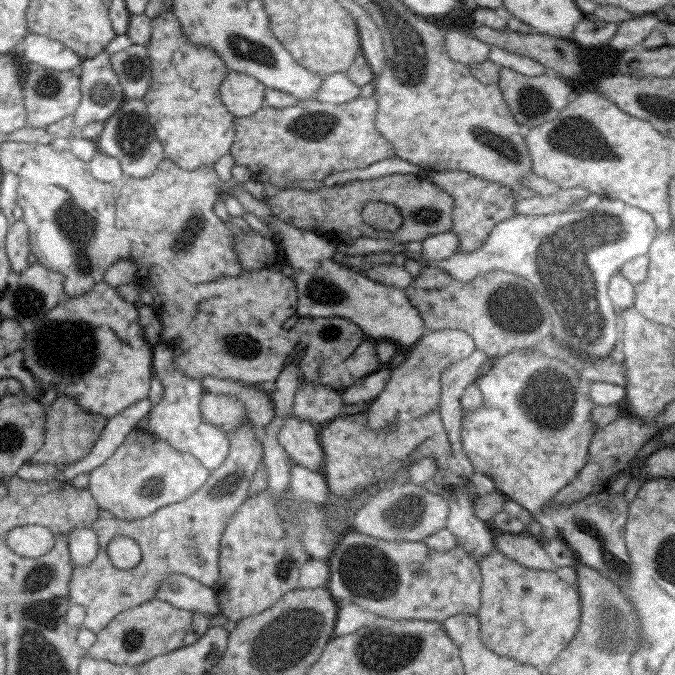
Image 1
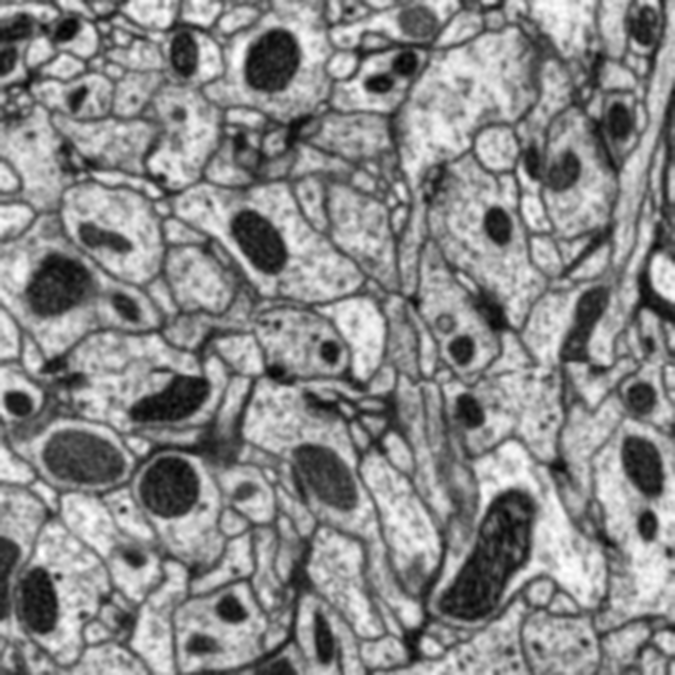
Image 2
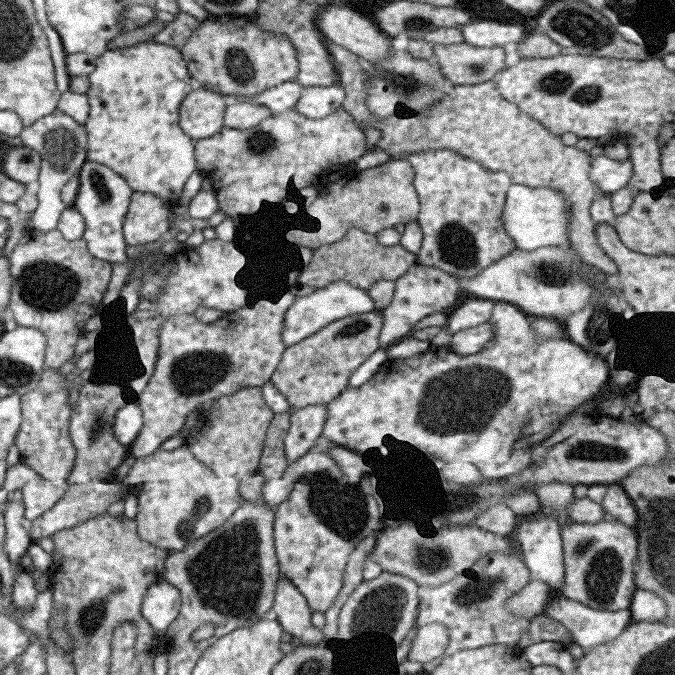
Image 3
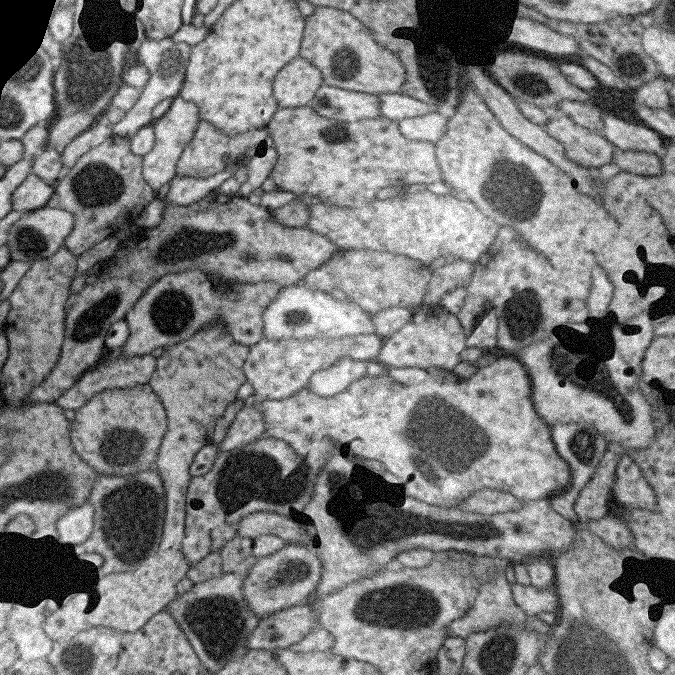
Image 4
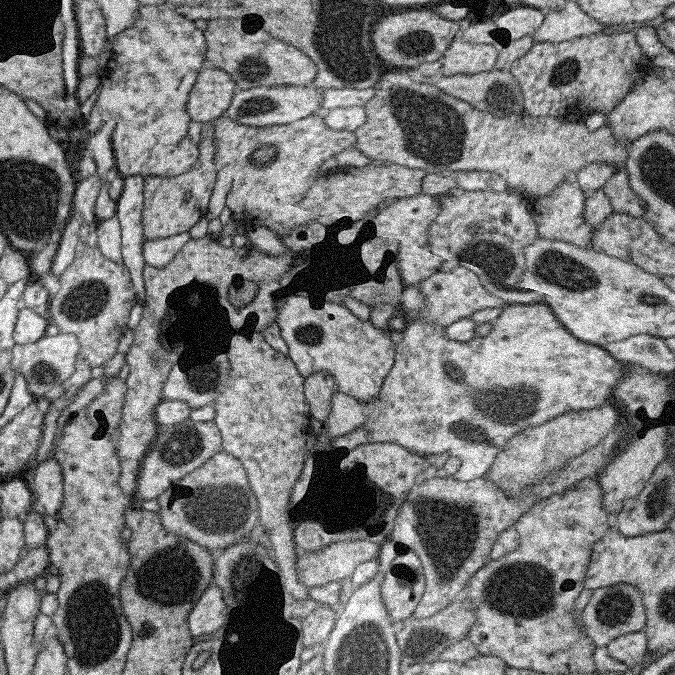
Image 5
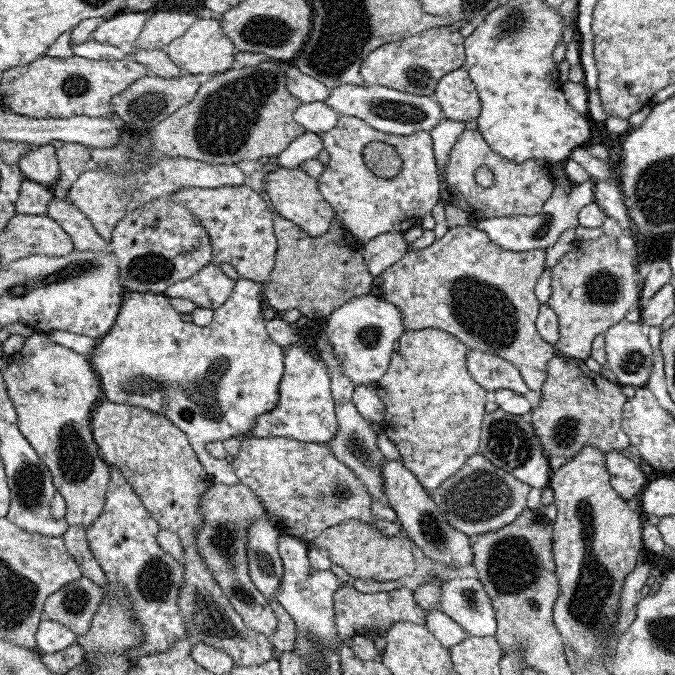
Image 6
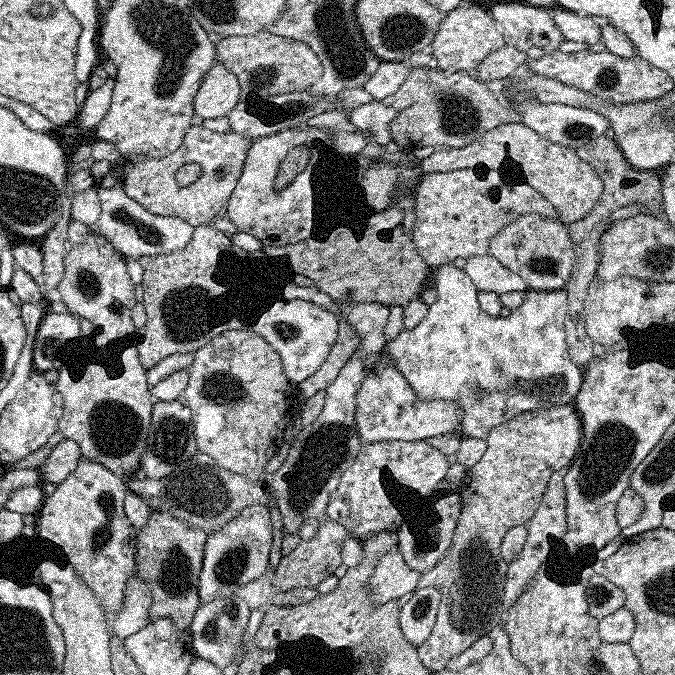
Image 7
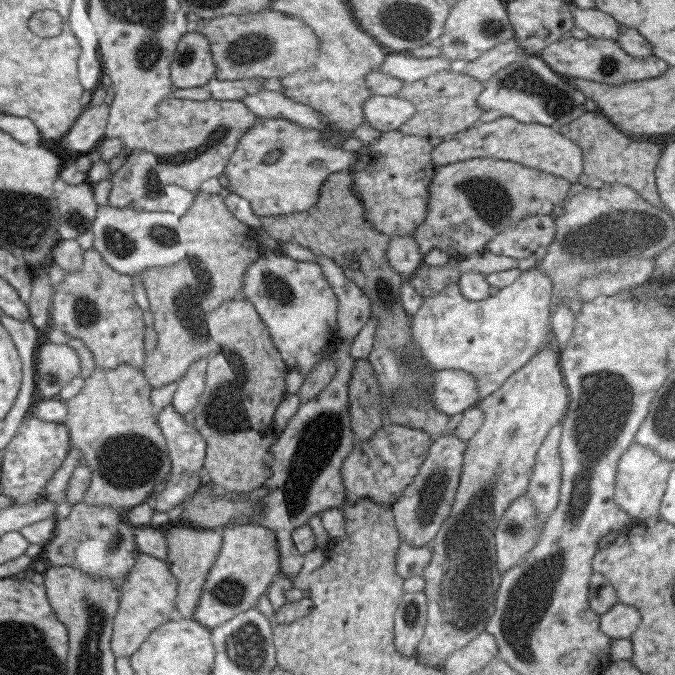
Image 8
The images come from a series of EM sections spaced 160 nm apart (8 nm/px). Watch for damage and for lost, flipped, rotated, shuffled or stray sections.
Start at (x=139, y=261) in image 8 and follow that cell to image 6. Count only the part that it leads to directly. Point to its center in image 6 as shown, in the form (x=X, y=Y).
(x=519, y=233)

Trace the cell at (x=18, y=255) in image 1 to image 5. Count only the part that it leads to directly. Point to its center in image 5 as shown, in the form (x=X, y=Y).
(x=63, y=258)

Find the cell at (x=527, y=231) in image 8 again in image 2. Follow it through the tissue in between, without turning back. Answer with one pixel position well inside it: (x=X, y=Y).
(x=526, y=400)

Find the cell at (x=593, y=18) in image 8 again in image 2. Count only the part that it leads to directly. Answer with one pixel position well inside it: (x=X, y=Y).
(x=674, y=389)

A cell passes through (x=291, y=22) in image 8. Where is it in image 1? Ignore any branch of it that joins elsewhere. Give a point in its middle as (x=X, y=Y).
(x=321, y=35)

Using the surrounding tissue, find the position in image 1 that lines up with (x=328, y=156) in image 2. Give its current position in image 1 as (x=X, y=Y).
(x=171, y=228)

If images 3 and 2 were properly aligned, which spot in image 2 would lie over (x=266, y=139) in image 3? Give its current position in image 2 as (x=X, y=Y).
(x=502, y=228)

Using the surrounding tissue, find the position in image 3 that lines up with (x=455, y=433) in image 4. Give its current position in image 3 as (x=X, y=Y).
(x=479, y=389)

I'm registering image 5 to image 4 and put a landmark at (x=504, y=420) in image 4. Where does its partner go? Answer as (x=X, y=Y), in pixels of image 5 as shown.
(x=546, y=356)

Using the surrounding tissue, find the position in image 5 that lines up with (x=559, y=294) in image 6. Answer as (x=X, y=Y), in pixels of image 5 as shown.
(x=128, y=305)

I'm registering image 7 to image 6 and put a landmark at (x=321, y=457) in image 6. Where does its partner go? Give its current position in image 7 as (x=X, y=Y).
(x=354, y=460)

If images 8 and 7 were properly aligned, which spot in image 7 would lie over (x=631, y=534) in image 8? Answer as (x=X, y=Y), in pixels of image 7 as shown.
(x=637, y=551)

